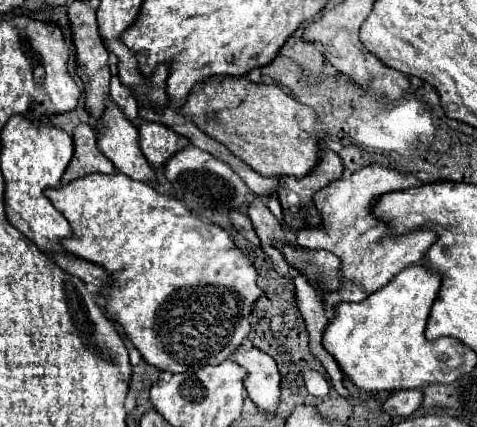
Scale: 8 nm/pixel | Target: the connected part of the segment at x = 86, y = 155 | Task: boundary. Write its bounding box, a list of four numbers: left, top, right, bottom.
[62,124,114,184]

